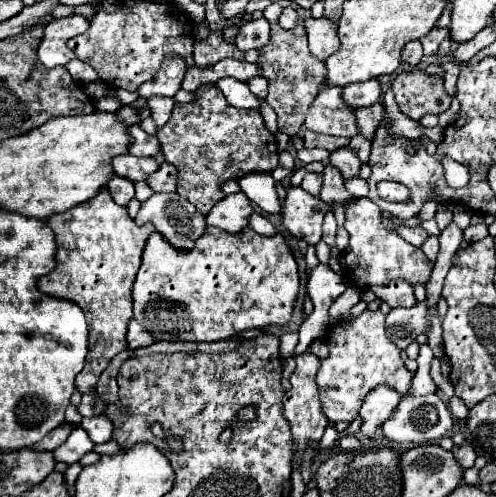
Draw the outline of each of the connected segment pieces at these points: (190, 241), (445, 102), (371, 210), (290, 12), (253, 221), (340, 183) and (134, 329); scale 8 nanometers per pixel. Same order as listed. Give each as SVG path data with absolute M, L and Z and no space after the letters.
M176 192L152 194L146 202L142 202L142 208L134 222L138 226L152 222L164 240L182 252L194 248L194 240L206 232L204 216L198 214L198 210Z
M422 70L402 72L392 82L398 108L412 120L420 120L424 114L442 114L448 110L452 98L444 92L440 76L428 76Z
M358 198L350 208L346 208L346 230L350 232L350 244L346 248L344 260L348 264L348 278L364 288L366 284L384 284L386 280L402 278L410 284L430 278L432 262L424 252L408 244L396 230L382 226L382 210L368 198Z
M284 8L278 24L284 28L284 30L292 30L296 24L298 24L298 12L294 8Z
M256 212L250 216L250 228L254 232L262 234L262 236L274 236L276 234L276 228L270 224L270 220L260 216L260 214L256 214Z
M326 166L322 172L324 184L320 190L320 198L328 204L340 204L342 200L352 200L352 194L344 188L344 178L334 166Z
M130 320L128 324L128 348L136 350L136 348L146 348L152 346L154 338L150 336L150 332L146 332L136 320Z

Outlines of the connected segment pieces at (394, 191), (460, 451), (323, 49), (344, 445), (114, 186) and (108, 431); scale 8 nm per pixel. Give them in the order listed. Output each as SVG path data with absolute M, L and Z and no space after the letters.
M380 182L378 192L384 200L390 200L390 202L406 202L410 196L410 190L398 182Z
M464 442L460 446L454 446L452 448L452 454L456 456L456 460L460 462L462 468L472 468L474 466L474 460L476 460L476 450L472 446L472 442Z
M322 16L322 18L306 18L304 28L306 28L306 34L308 34L310 52L318 60L324 62L330 54L334 54L340 48L338 26L336 26L336 22L326 20L326 16Z
M342 434L338 438L338 446L344 450L344 452L356 452L360 448L360 440L354 436L354 434Z
M114 176L108 182L108 190L112 194L112 200L120 206L126 206L134 198L134 184L126 178L120 178L120 176Z
M106 414L92 416L92 418L82 418L80 426L88 432L88 436L94 444L104 444L112 438L112 422Z

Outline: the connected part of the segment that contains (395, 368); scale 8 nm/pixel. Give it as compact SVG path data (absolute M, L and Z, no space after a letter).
M364 310L358 318L352 318L352 320L340 320L340 322L334 322L326 328L326 344L328 344L328 358L322 360L320 364L320 370L316 374L316 384L318 384L318 392L320 392L320 400L322 400L322 412L326 414L328 420L332 422L352 422L356 416L358 416L358 408L362 406L362 400L364 396L378 384L386 384L390 388L394 388L396 392L400 394L406 394L410 390L410 384L412 384L412 378L414 378L414 372L410 372L402 358L400 358L400 348L396 348L388 336L386 336L386 330L384 330L384 314L380 310L376 312L370 312L370 310Z

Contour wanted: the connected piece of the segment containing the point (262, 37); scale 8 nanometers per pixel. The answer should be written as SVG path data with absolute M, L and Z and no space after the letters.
M258 18L258 20L250 20L238 28L234 44L238 50L246 52L250 48L266 46L268 40L270 40L270 24L266 18Z

